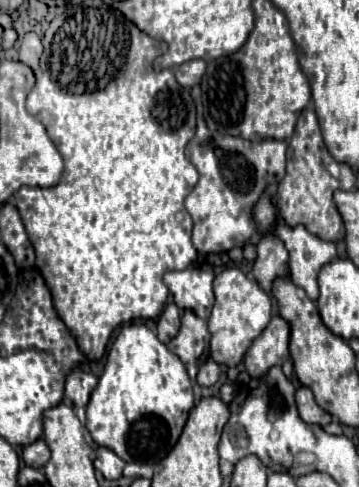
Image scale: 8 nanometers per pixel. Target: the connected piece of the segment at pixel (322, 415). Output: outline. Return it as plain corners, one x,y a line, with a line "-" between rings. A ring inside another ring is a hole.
299,388
297,390
297,408
301,414
301,420
307,424
317,424
317,426
327,426
331,422
331,414
321,410
313,398
313,392
309,388

